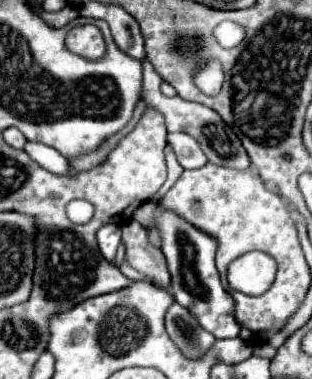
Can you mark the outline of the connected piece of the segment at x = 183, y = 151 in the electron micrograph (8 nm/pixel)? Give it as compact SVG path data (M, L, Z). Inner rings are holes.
M175 133L175 135L169 135L169 143L173 145L173 151L177 155L177 161L179 163L185 163L185 169L187 167L203 167L207 163L207 157L201 153L199 145L195 143L195 139L187 133Z

